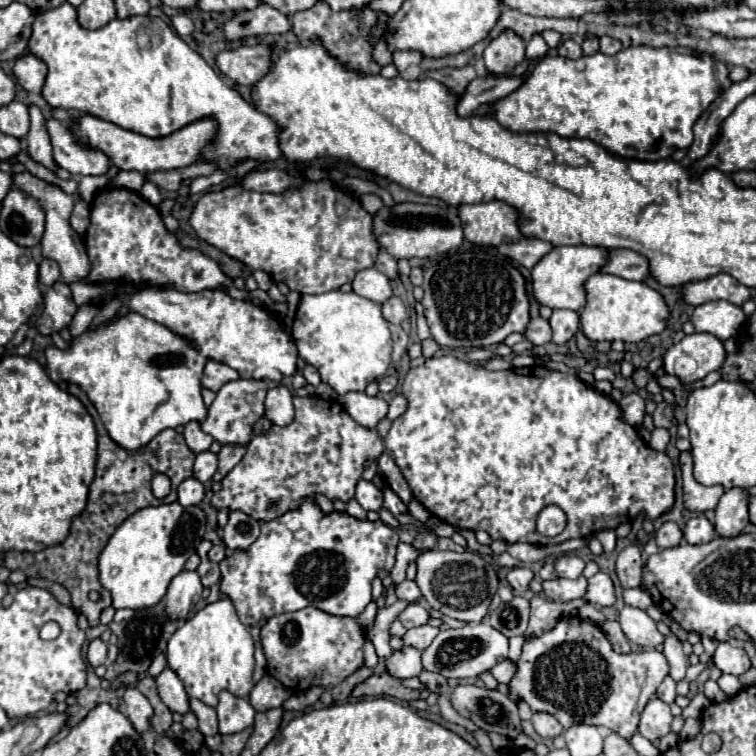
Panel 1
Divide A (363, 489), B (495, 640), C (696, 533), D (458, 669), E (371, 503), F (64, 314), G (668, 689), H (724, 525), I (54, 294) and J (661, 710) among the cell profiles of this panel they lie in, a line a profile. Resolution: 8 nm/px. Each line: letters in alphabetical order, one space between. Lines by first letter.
A E
B D
C
F I
G
H
J

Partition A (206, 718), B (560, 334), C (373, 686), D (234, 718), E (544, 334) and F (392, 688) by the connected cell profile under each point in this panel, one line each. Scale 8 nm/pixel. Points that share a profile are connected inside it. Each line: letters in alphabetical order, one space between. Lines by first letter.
A
B
C F
D
E

